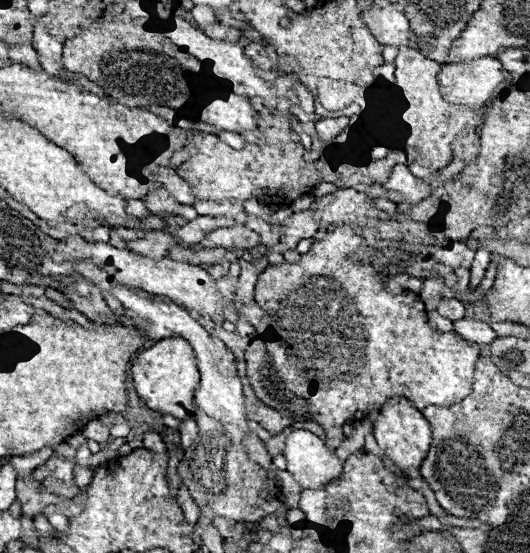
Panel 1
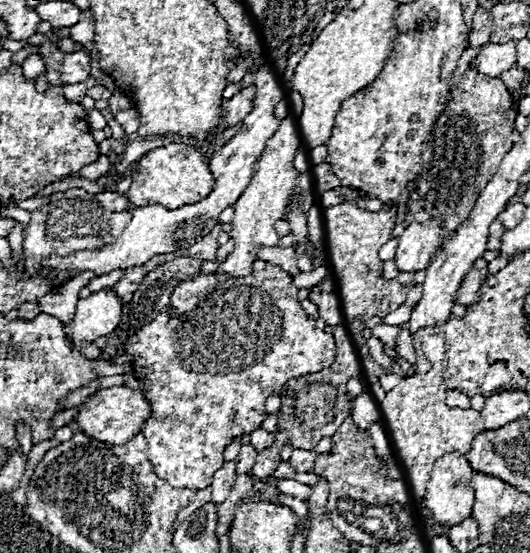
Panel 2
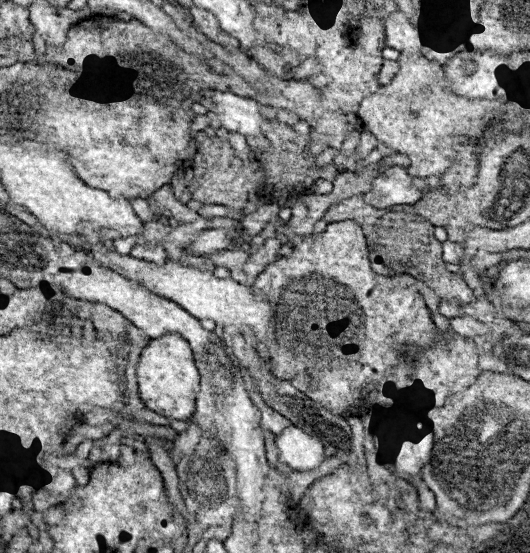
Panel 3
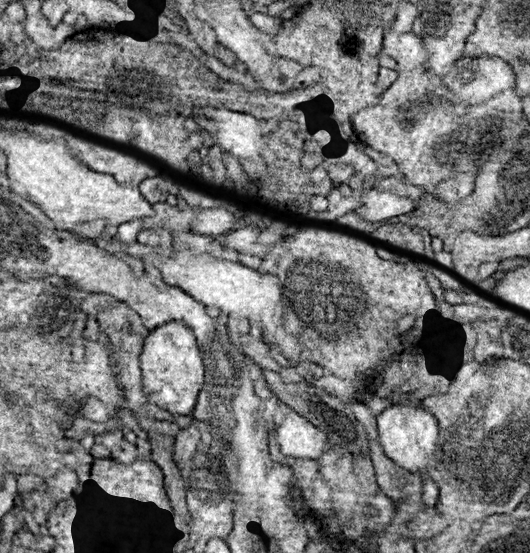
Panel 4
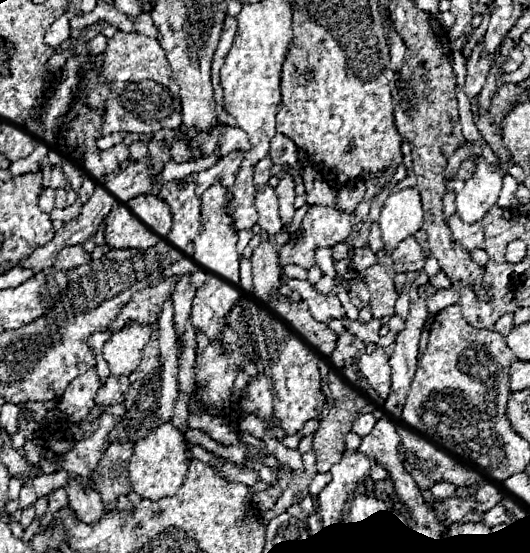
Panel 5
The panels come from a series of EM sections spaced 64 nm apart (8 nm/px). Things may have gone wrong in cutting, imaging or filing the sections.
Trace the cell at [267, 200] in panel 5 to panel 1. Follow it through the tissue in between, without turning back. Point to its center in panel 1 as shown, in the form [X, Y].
[241, 237]

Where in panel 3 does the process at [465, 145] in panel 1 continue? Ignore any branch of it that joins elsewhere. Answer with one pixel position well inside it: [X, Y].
[460, 174]

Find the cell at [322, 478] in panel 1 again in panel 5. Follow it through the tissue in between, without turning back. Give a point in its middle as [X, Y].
[122, 352]

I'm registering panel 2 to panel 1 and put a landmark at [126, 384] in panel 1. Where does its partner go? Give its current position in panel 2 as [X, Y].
[164, 136]

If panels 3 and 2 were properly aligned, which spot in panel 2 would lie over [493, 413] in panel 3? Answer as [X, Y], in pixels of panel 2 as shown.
[139, 504]

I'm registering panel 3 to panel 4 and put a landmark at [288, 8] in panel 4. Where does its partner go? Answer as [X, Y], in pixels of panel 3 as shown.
[291, 0]

